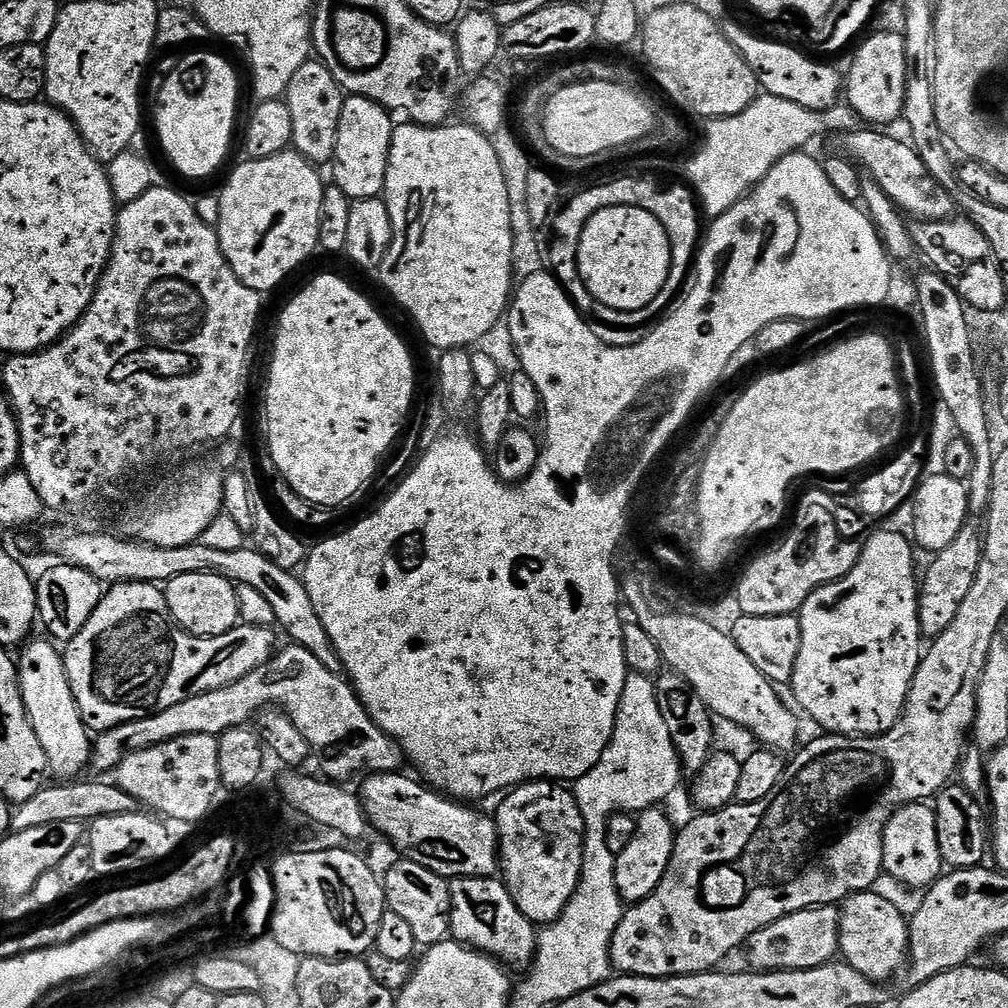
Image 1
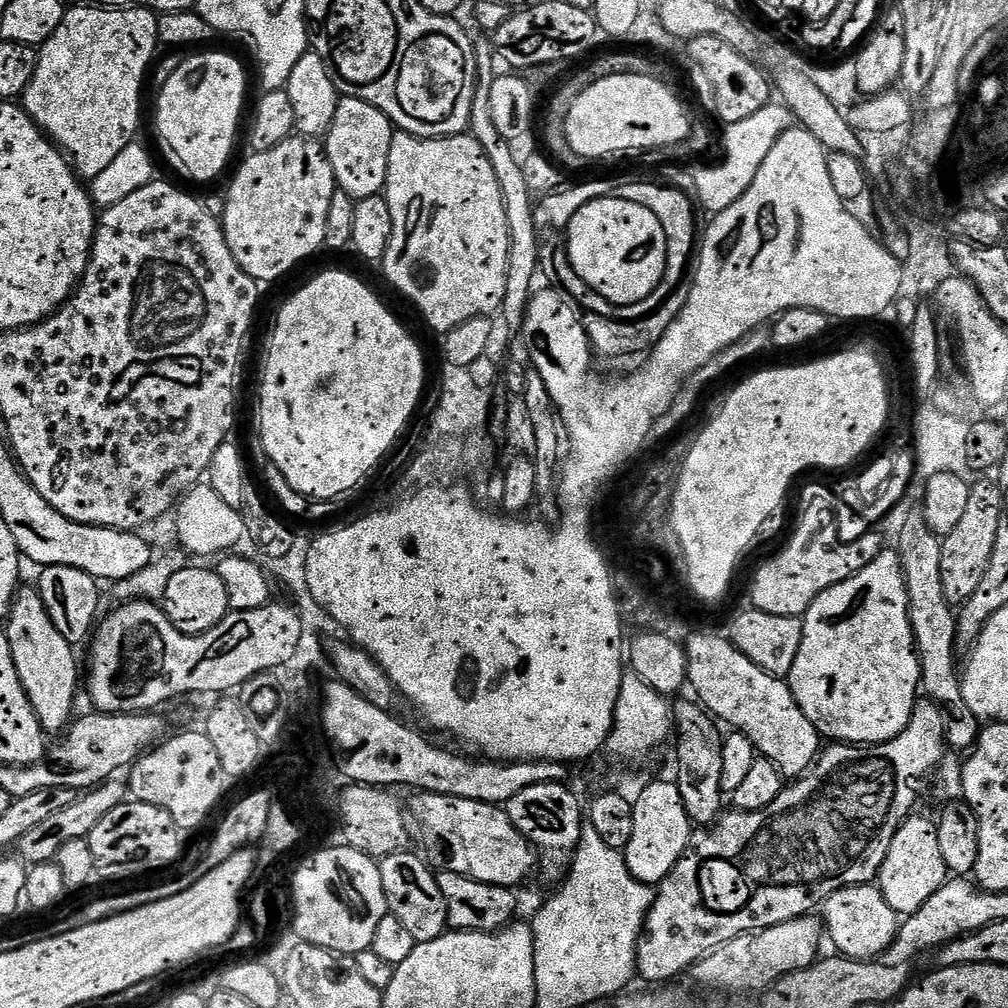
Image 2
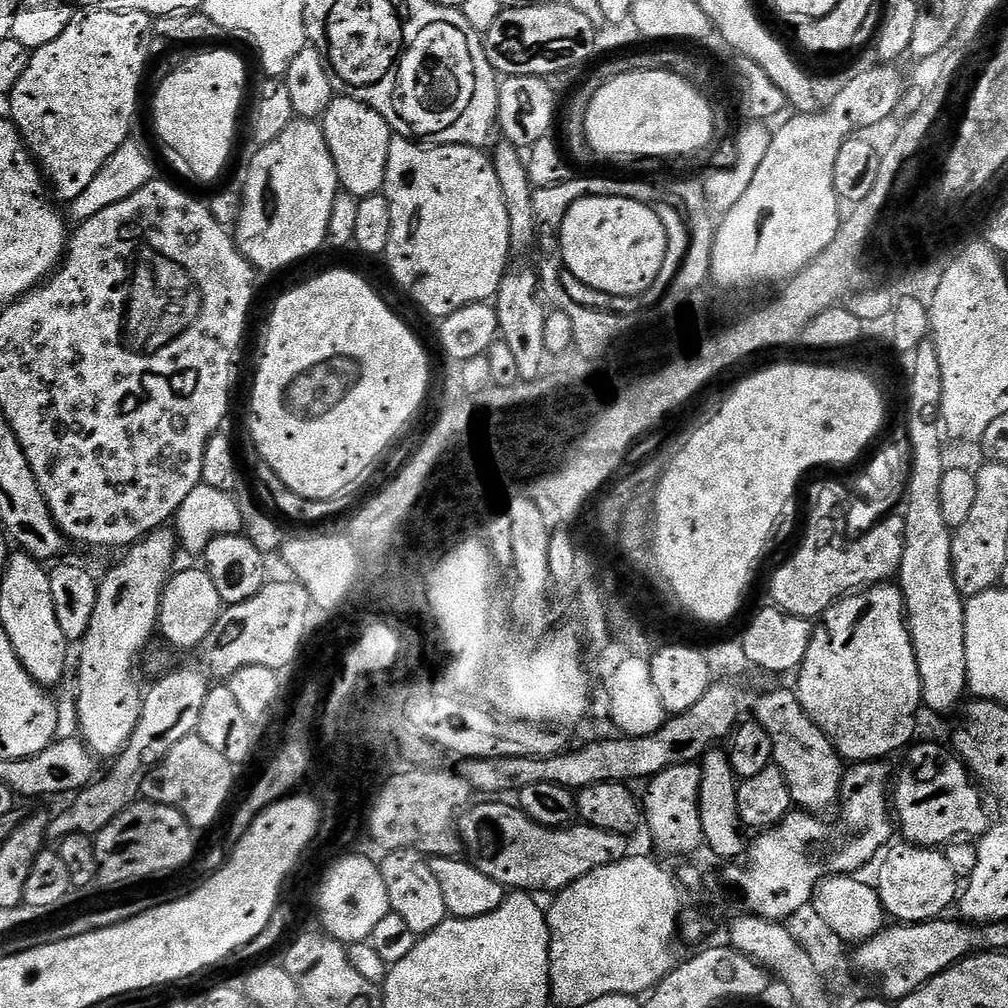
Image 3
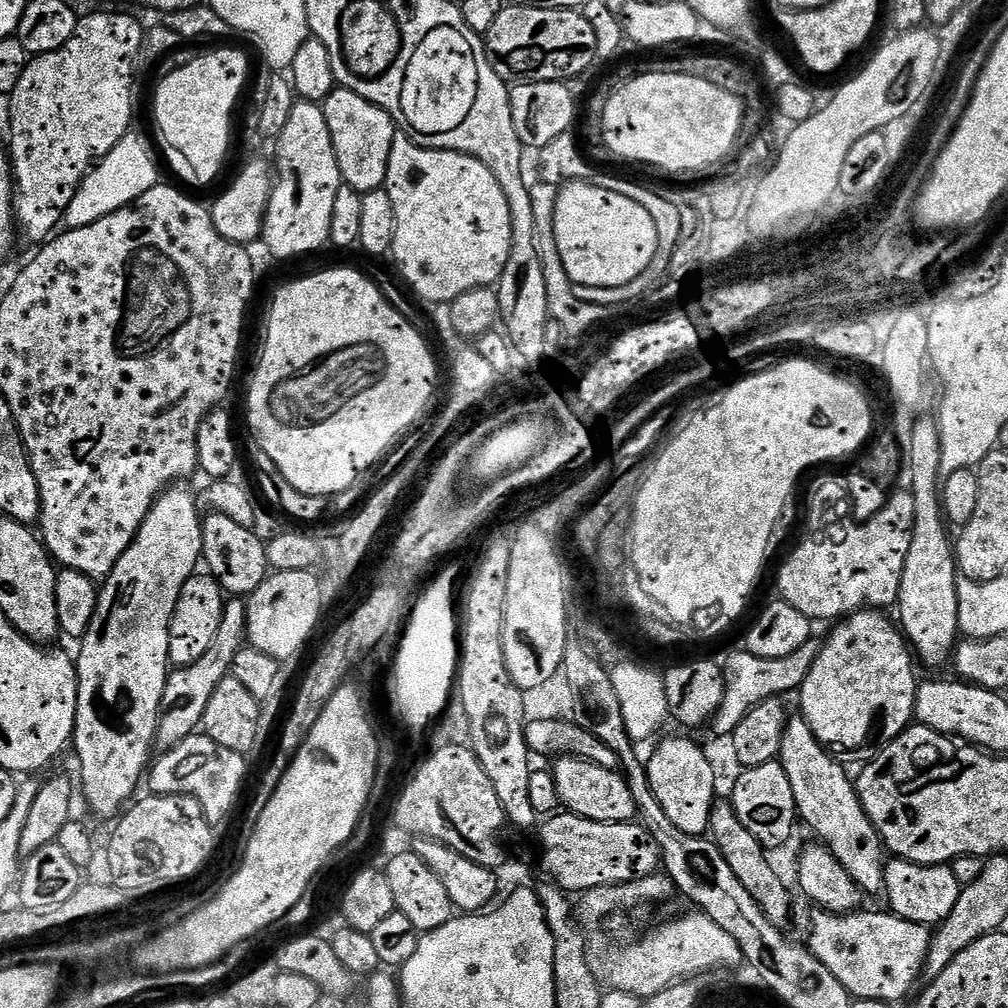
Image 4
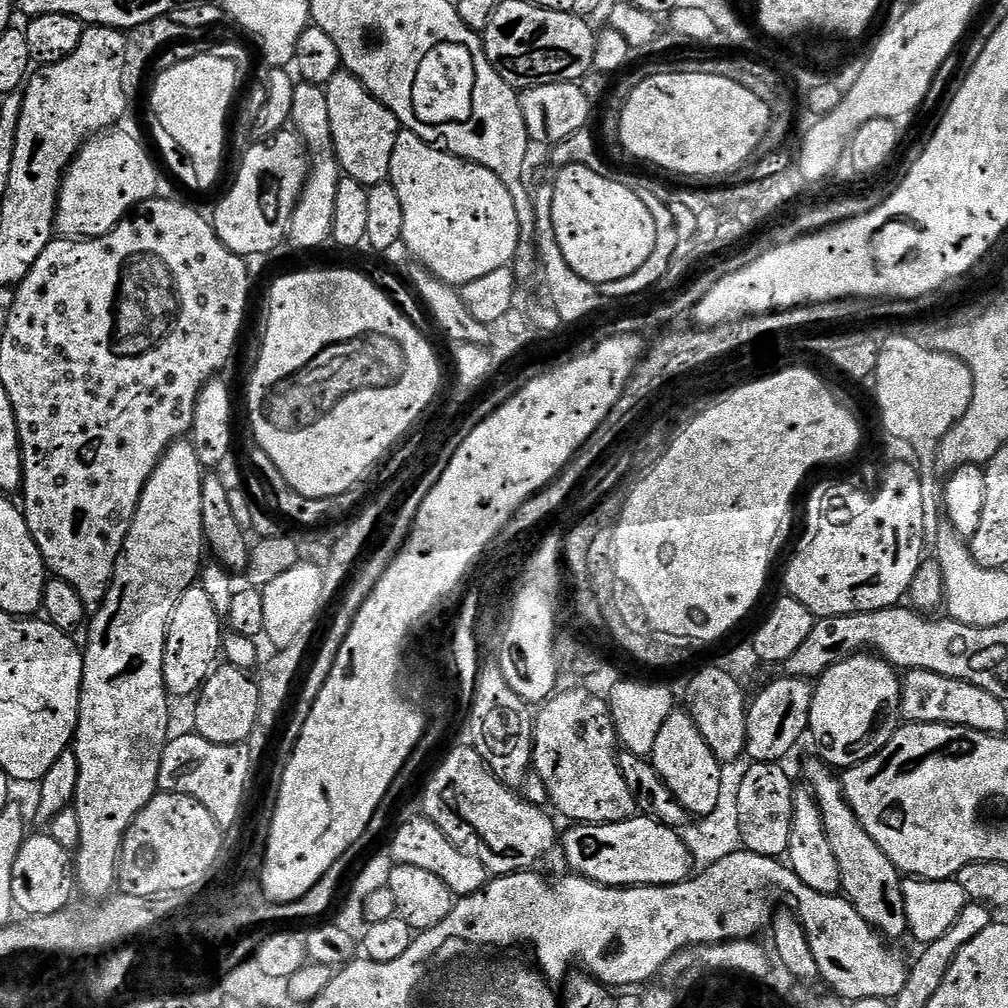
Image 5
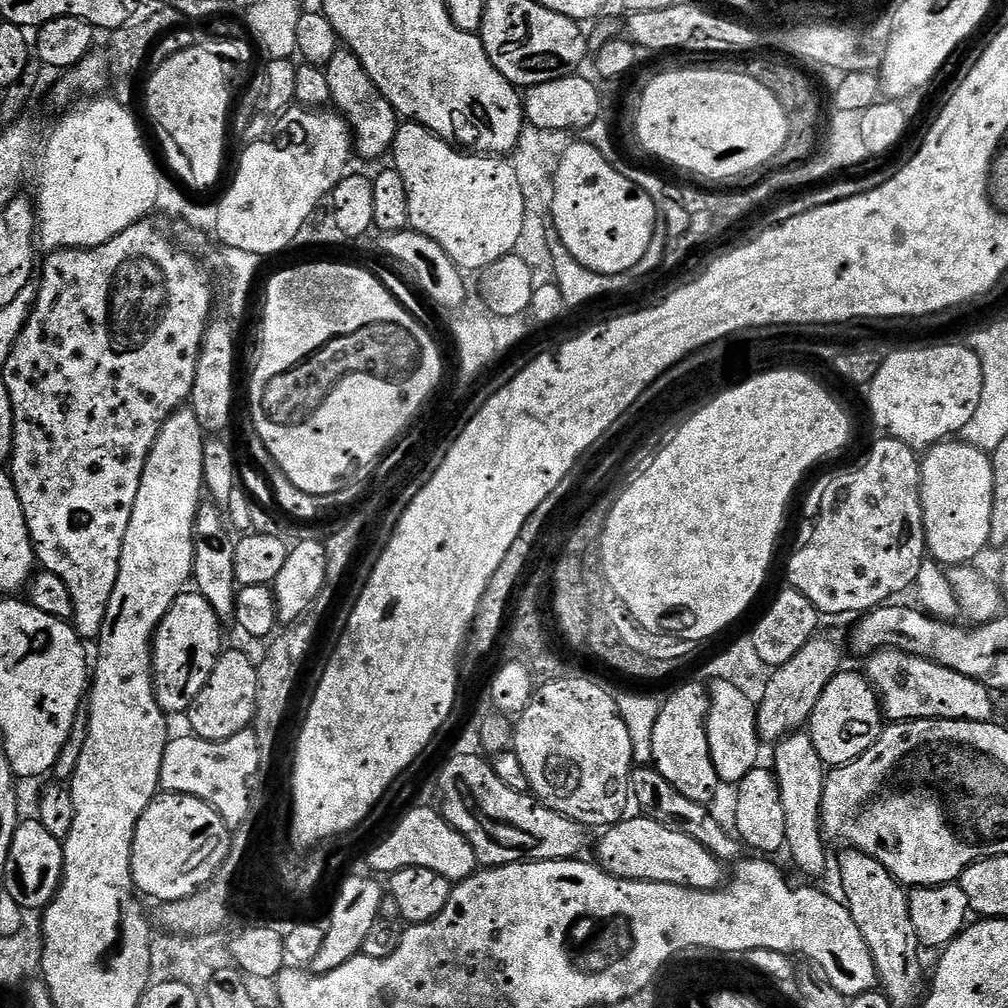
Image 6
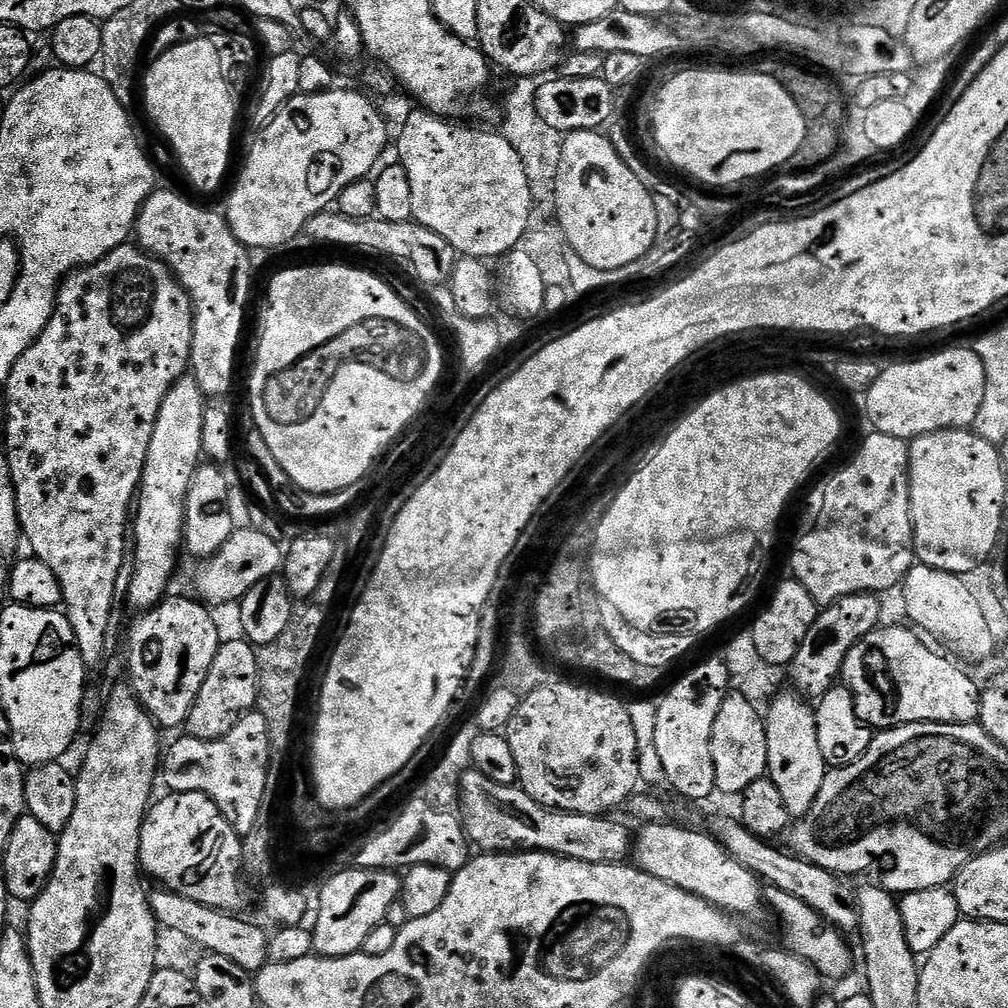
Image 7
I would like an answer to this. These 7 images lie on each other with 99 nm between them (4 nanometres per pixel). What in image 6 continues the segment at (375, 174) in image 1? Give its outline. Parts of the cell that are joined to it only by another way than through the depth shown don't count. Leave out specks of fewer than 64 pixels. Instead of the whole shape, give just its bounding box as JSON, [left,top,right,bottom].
[324,46,398,160]

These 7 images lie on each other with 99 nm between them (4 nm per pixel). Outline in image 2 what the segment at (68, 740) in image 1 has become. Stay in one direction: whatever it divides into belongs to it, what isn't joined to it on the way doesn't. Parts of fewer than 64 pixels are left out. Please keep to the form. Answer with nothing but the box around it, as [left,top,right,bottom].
[6,587,82,733]

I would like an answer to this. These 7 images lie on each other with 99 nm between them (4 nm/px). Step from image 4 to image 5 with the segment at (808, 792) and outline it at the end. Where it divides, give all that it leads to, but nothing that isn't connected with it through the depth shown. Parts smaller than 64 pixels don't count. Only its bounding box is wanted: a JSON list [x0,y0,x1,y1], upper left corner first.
[804,758,908,942]

